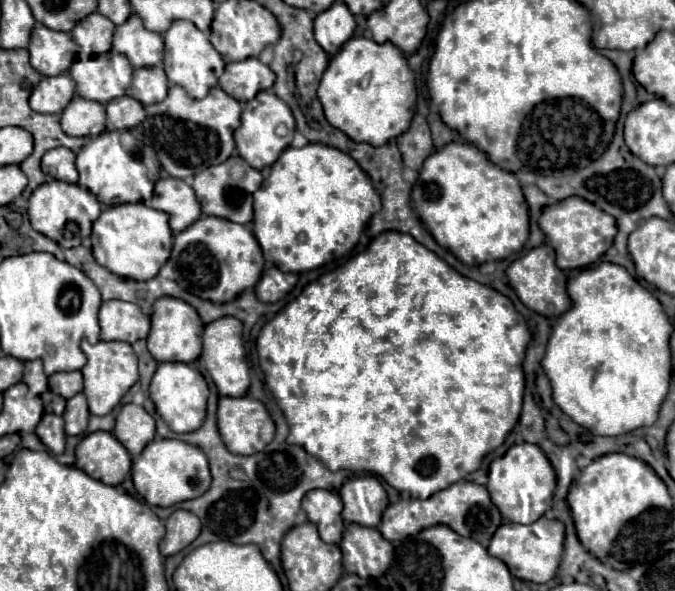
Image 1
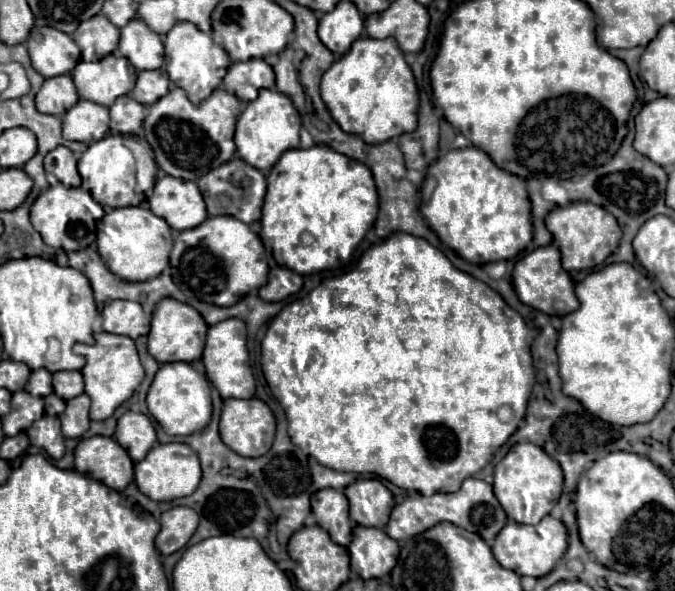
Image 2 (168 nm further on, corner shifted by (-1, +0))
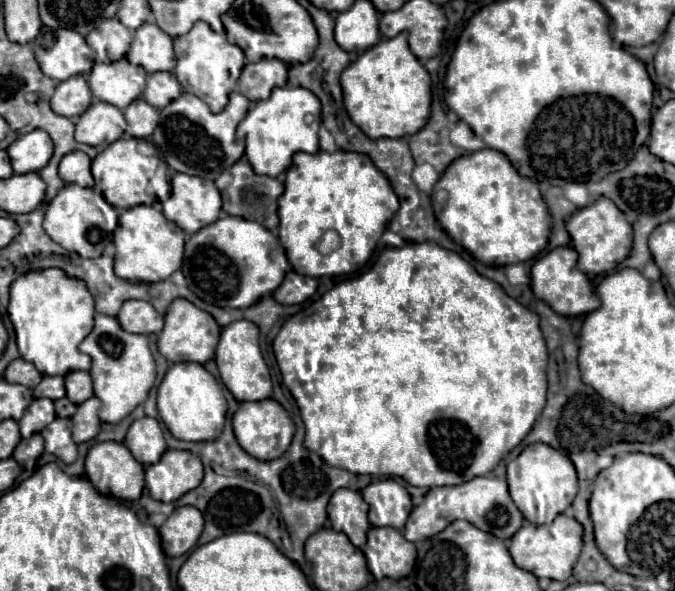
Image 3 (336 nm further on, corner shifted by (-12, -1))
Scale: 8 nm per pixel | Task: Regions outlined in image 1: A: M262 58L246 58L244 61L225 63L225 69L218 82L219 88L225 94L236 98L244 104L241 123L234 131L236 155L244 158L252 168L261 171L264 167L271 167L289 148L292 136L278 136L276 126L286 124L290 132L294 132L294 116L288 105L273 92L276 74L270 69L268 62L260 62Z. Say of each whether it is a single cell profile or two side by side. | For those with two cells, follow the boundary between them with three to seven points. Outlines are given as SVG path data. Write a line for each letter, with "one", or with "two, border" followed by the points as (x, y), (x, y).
A: two, border (271, 90), (269, 88), (260, 90), (244, 104)

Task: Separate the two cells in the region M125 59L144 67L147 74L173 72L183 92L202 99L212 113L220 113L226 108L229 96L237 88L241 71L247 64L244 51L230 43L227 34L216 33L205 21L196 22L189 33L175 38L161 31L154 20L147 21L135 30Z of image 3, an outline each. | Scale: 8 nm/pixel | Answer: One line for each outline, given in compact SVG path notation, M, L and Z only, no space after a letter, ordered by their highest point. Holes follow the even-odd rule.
M154 20L147 21L135 30L125 59L144 67L147 74L173 72L177 65L173 38L161 31Z
M205 21L196 22L186 35L173 38L174 55L177 65L173 69L183 92L196 95L206 102L212 113L226 108L231 92L237 88L238 79L247 57L236 44L228 41L227 34L216 33Z

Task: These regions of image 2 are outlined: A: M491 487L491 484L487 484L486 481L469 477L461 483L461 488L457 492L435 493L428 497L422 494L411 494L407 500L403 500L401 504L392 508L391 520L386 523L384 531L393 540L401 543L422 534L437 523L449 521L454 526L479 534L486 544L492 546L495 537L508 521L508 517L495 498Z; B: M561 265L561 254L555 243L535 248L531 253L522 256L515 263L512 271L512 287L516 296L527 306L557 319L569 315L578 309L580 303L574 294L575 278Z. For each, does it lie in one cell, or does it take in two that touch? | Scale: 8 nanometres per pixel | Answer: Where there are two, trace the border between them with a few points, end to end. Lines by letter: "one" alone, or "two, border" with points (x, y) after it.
A: one
B: one

